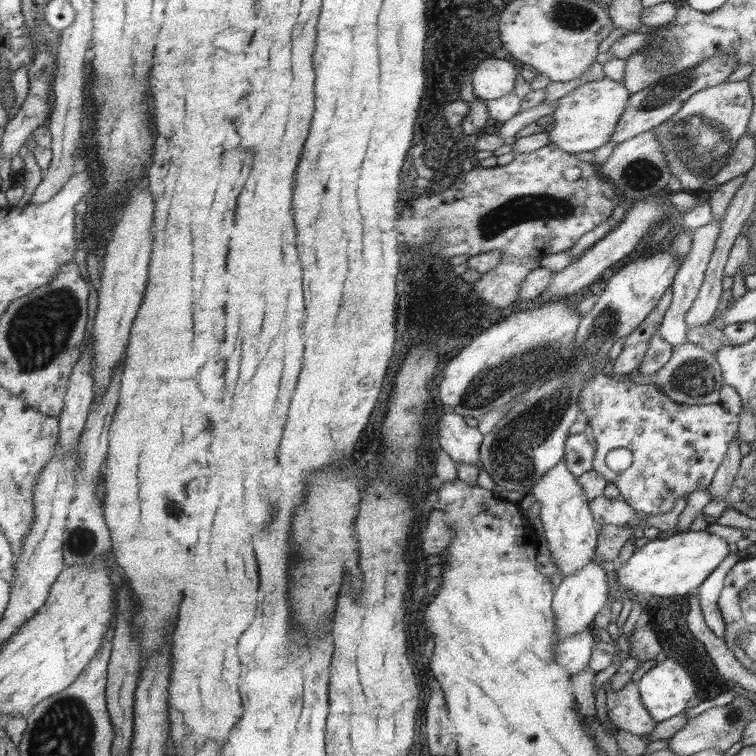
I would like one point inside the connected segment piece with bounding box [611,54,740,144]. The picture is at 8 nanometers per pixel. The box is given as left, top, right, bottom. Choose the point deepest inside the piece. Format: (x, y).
(647, 109)

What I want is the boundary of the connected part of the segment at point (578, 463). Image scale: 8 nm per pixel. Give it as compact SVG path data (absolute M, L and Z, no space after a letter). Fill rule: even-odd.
M588 433L571 434L566 437L566 467L579 477L593 470L593 459L597 444L590 440Z

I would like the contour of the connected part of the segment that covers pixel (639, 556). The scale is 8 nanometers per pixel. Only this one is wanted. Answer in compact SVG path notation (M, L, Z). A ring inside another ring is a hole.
M700 525L665 539L657 539L650 535L645 545L634 549L626 564L617 566L616 580L621 584L620 590L630 590L636 596L647 593L662 599L688 597L697 591L698 586L728 554L733 553L728 549L727 541L710 534Z

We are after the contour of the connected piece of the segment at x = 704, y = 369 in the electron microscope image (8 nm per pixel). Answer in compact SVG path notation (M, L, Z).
M686 342L682 346L674 347L670 362L655 372L655 375L653 384L680 405L702 406L720 403L720 390L725 384L722 371L715 354L706 352L699 345Z

